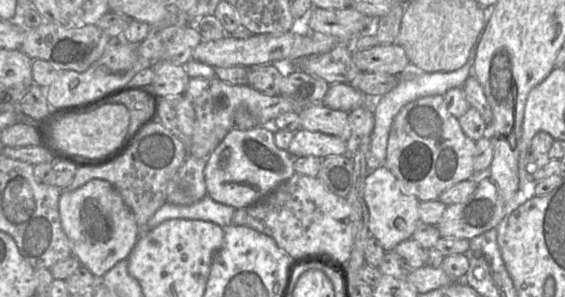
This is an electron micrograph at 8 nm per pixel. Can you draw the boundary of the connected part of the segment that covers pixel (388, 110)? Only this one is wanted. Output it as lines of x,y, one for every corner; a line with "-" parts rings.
481,32
475,41
469,58
464,66
461,68
450,71
450,72
431,72
426,73
414,66
410,66
407,71
399,75
400,79
398,84
385,95
377,98
372,107
372,111
375,117
375,125
373,132
370,135
370,153
384,165
387,152
387,143
389,138
389,133
391,125
395,116
401,110
403,106
421,97
433,96
433,95
444,95
451,88
462,87
464,82
469,76
475,76
474,72
474,60
476,55
476,50
478,43
480,41

